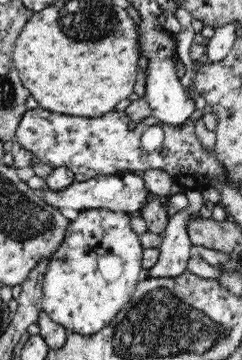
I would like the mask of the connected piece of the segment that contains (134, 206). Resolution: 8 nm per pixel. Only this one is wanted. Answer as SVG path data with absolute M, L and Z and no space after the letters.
M128 171L120 175L96 176L95 178L83 182L75 181L72 185L60 191L52 191L46 186L44 190L39 193L56 208L70 207L70 209L82 211L82 209L104 207L112 211L123 211L135 215L138 214L142 205L146 205L146 197L148 197L149 192L143 177L139 173Z

